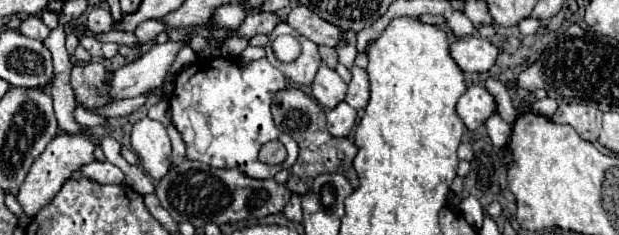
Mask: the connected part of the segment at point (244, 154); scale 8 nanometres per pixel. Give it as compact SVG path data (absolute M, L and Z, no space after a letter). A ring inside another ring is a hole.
M216 57L216 59L196 61L188 69L184 69L176 77L174 93L170 97L170 113L172 113L174 127L178 129L178 133L182 135L182 139L186 143L186 157L194 159L194 161L204 161L206 165L220 167L220 169L224 169L224 167L238 169L254 179L270 179L280 169L290 169L296 163L300 147L296 145L296 141L292 141L292 137L288 137L286 133L280 133L280 129L276 129L276 125L272 121L272 113L270 113L272 97L280 89L286 89L286 77L276 67L272 67L266 59L242 63L238 59ZM272 139L278 139L280 143L284 143L286 151L288 151L286 161L280 165L264 165L258 161L260 147Z

